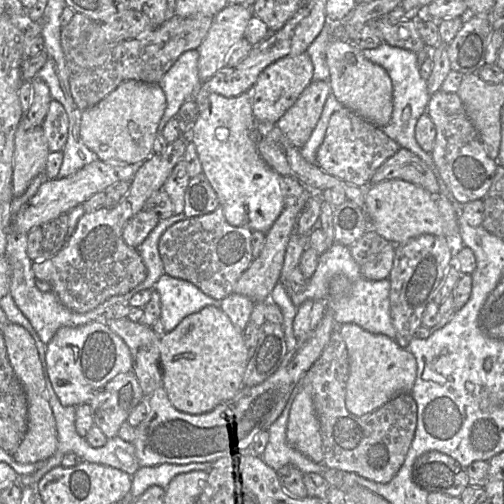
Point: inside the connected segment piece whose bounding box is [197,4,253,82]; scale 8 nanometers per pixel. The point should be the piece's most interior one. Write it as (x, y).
(228, 27)

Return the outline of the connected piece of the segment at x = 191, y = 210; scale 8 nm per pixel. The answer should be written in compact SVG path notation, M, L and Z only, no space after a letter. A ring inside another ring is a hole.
M202 172L192 177L184 196L183 214L187 217L201 216L220 206L218 196L206 175Z

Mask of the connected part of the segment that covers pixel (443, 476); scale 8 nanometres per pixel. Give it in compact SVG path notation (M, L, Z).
M431 450L420 455L413 464L413 481L428 492L441 492L459 497L469 485L466 469L454 458L439 451Z

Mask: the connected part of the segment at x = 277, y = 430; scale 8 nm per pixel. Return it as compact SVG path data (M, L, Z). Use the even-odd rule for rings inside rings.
M301 379L293 390L283 412L269 427L269 442L261 458L267 465L276 471L285 465L293 465L303 474L319 473L323 475L328 467L326 467L323 462L315 463L296 449L292 448L288 444L286 438L287 422L291 405L302 387L303 380Z

